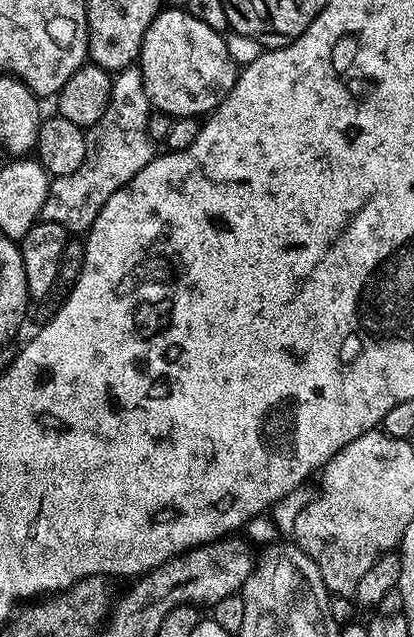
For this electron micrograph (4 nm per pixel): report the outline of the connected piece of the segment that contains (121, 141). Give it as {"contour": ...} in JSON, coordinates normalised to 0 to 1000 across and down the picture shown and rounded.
{"contour":[[[321,102],[271,118],[266,165],[229,196],[208,206],[208,253],[167,275],[133,276],[116,289],[116,308],[97,344],[150,353],[167,366],[203,366],[246,334],[246,322],[285,303],[372,248],[372,221],[357,214],[362,163],[336,104]]]}

